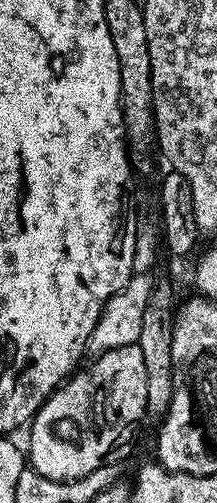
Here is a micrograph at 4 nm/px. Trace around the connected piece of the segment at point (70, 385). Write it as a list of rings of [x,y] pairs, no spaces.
[[[137,344],[108,350],[89,362],[90,365],[85,365],[86,372],[75,371],[45,400],[29,425],[28,464],[40,474],[44,474],[44,478],[79,480],[92,474],[92,470],[117,465],[117,460],[122,460],[129,454],[130,448],[126,443],[133,438],[134,427],[146,416],[148,382],[144,374],[144,354],[140,354]]]

